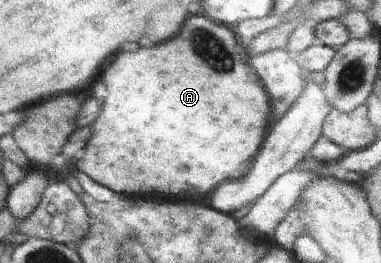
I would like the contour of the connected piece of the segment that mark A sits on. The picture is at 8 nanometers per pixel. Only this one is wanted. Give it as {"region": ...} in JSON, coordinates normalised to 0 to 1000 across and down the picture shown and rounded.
{"region":[[[499,61],[483,84],[472,129],[457,137],[451,152],[436,152],[436,175],[425,160],[420,175],[367,183],[367,190],[336,198],[336,205],[331,198],[310,205],[310,221],[273,274],[273,312],[278,312],[278,335],[283,335],[283,365],[268,380],[262,441],[241,471],[247,502],[241,502],[241,517],[231,532],[231,586],[226,586],[226,563],[220,563],[220,586],[199,624],[205,646],[215,646],[247,692],[257,692],[268,707],[283,707],[299,730],[315,730],[315,738],[394,738],[394,745],[404,738],[415,753],[514,753],[514,745],[541,745],[577,692],[604,684],[609,654],[619,662],[619,646],[630,646],[630,631],[646,624],[656,601],[667,601],[672,578],[682,570],[688,494],[698,487],[698,464],[703,464],[703,441],[709,441],[703,357],[698,357],[688,312],[672,297],[661,251],[646,236],[646,221],[651,221],[646,190],[630,183],[630,160],[614,144],[609,114],[598,99],[588,99],[588,91],[567,91],[567,84],[546,76],[535,61]]]}

